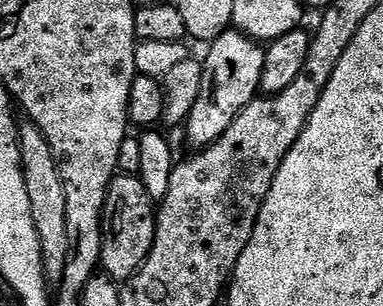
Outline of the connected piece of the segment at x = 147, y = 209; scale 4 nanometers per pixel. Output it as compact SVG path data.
M118 175L107 191L101 216L101 269L118 283L131 280L147 259L157 234L157 209L137 175Z

